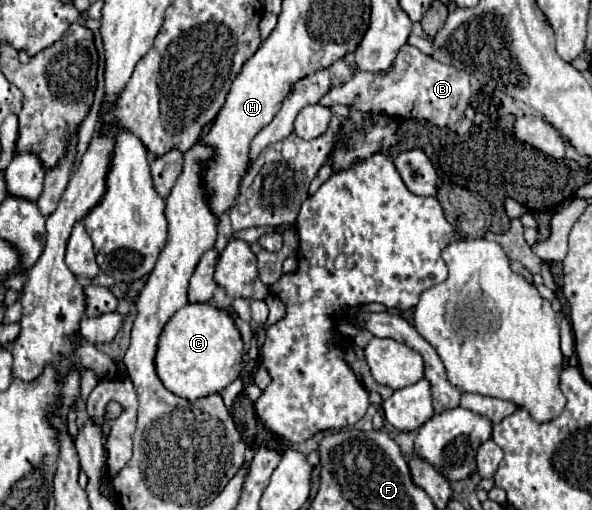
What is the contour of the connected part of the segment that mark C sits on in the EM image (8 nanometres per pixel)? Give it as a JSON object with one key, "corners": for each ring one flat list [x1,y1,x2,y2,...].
{"corners":[[187,303,163,327,155,353,155,373,177,397,195,401,211,393,219,393,239,377,243,341,227,313,209,303]]}

